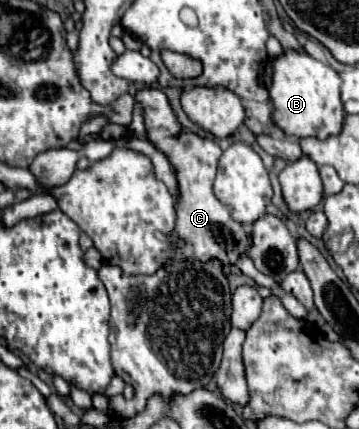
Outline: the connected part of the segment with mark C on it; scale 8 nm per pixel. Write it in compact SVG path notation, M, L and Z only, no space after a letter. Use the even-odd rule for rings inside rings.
M142 89L138 91L136 101L144 105L144 125L152 145L158 151L162 151L168 157L168 161L174 165L176 179L180 185L180 203L176 205L176 215L178 215L176 233L186 241L186 245L176 251L174 261L220 259L224 265L234 265L240 253L248 251L250 239L244 227L232 219L230 209L222 205L212 191L212 181L218 171L218 159L222 155L222 149L218 147L216 141L202 139L190 131L184 131L162 91ZM176 133L180 133L180 137L176 137Z

